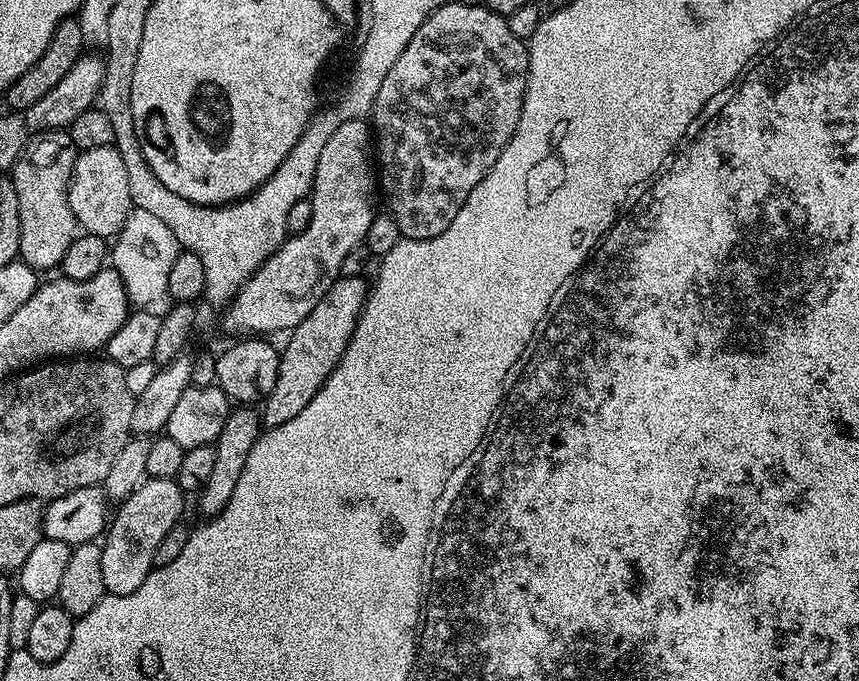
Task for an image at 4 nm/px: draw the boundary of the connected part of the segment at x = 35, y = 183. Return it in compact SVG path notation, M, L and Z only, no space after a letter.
M49 130L36 139L29 143L23 156L10 169L10 179L18 194L19 259L35 268L37 273L44 274L51 268L59 269L70 242L78 235L78 225L68 197L78 149L64 130Z

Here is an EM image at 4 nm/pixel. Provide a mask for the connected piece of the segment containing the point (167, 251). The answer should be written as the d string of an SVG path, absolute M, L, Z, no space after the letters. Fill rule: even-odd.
M133 208L126 218L122 230L110 244L110 267L122 278L122 286L132 306L152 306L155 300L165 299L170 270L174 267L174 258L182 251L178 238L174 238L170 226L162 218L150 214L150 210Z

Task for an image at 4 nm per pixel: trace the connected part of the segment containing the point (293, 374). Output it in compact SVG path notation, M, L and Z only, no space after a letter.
M341 276L330 286L330 290L326 290L326 294L322 294L322 302L318 302L318 306L314 306L314 310L310 310L310 314L302 318L298 327L287 333L288 341L282 344L278 362L278 378L274 382L274 390L270 390L270 394L262 401L262 424L265 429L277 428L282 426L282 422L290 422L290 418L296 417L310 403L310 398L318 394L318 390L324 385L326 378L330 378L342 354L348 349L348 343L352 340L369 291L370 284L364 276Z

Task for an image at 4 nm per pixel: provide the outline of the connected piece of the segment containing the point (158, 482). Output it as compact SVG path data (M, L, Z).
M148 478L128 497L119 501L117 508L120 509L117 512L115 509L102 540L102 582L105 593L114 596L134 594L134 590L138 590L138 586L146 582L146 578L152 573L154 567L154 554L158 550L158 542L162 542L162 538L166 538L166 534L170 534L170 530L181 523L183 516L180 515L184 512L184 499L186 499L186 493L175 480Z

